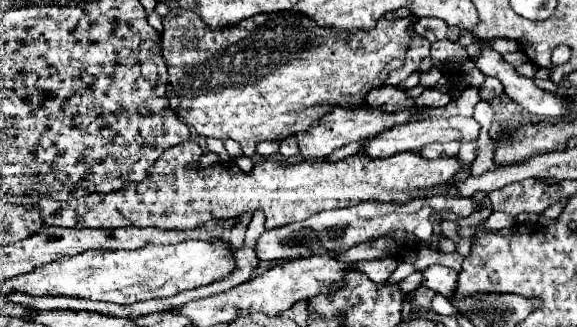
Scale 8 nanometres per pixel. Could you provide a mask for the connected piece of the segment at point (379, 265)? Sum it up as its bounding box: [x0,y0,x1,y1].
[355,257,401,283]

